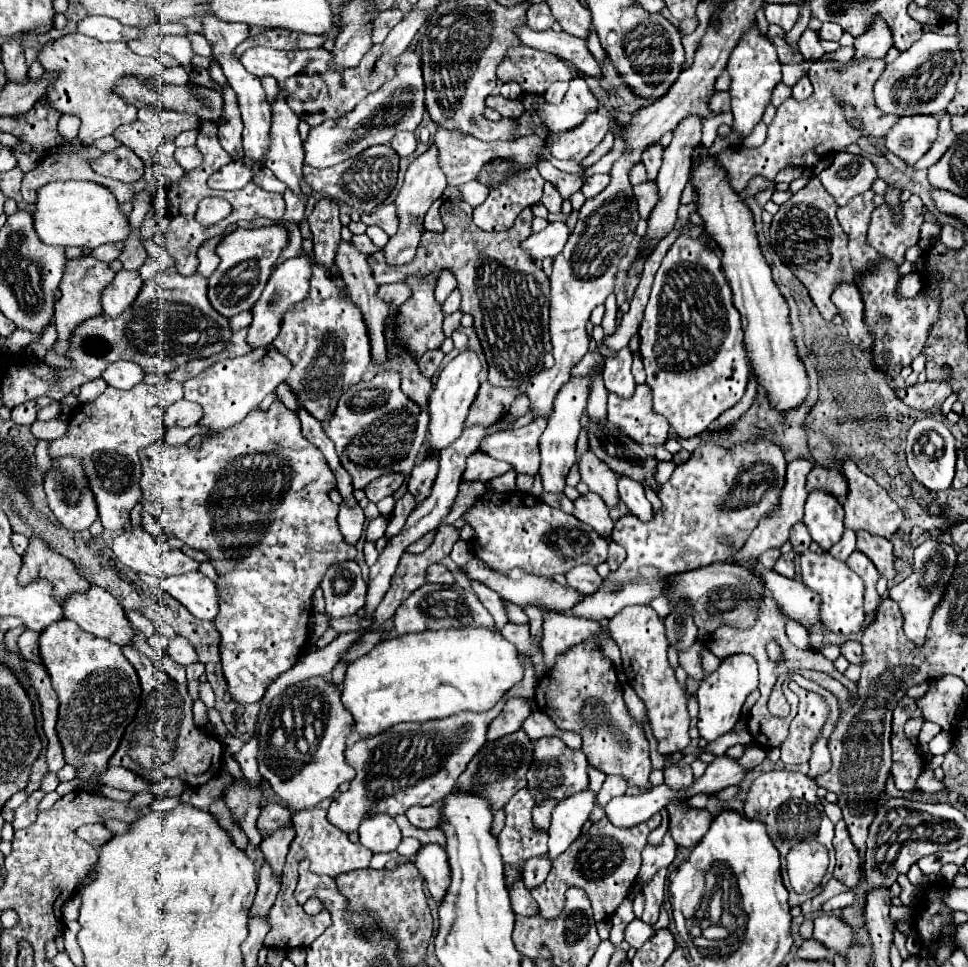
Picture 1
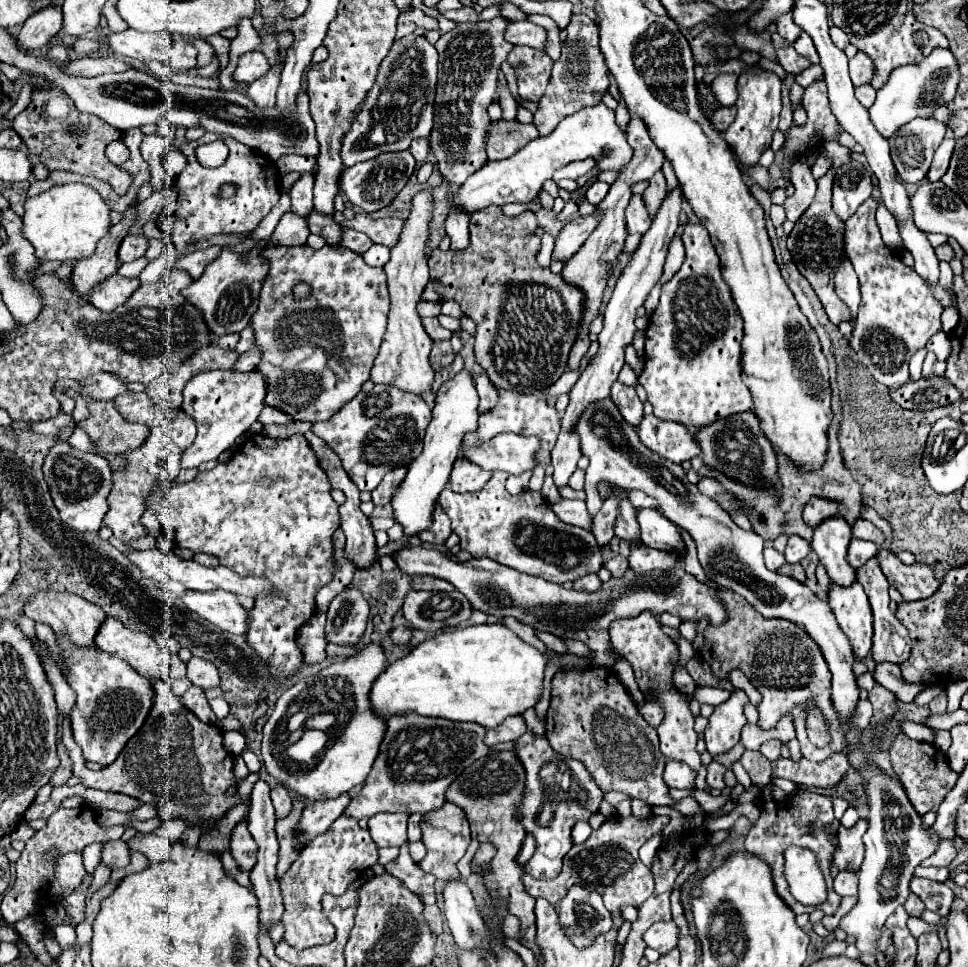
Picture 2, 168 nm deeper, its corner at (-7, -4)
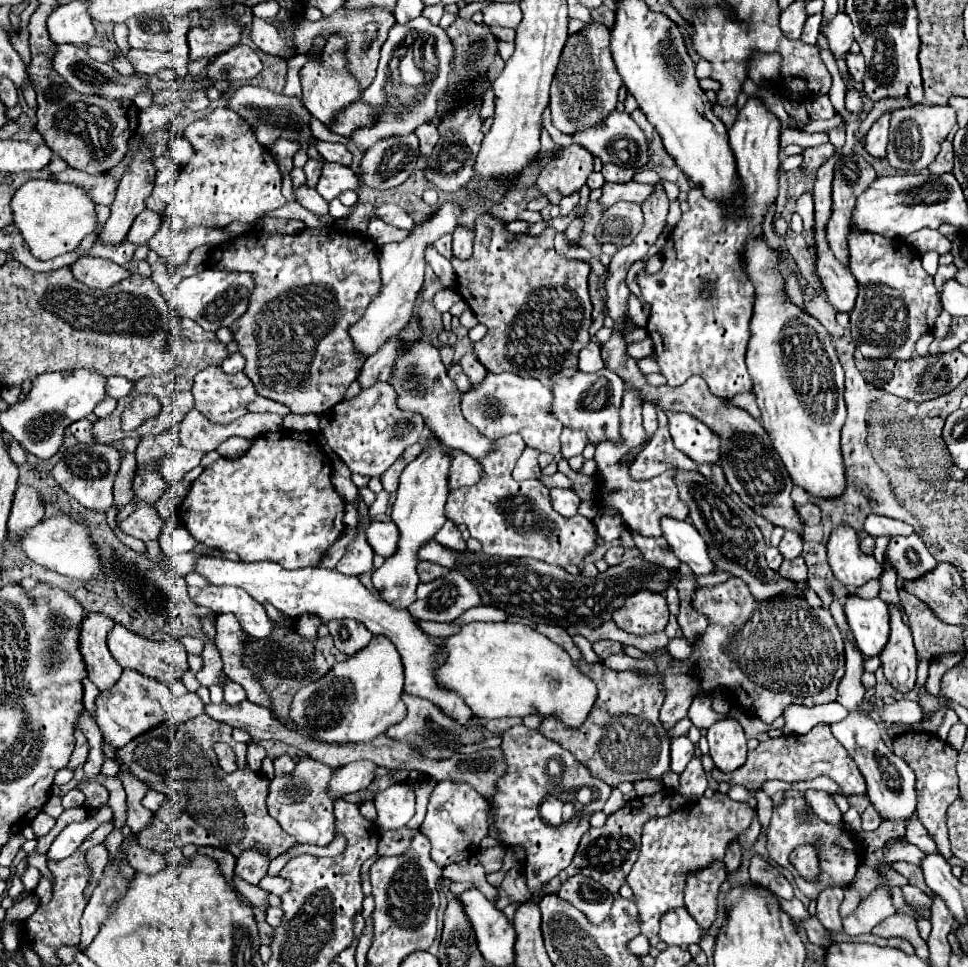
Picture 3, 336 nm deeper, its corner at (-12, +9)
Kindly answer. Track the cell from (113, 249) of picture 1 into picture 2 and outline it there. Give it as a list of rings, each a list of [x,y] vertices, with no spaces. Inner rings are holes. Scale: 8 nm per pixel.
[[[128,234],[118,250],[118,260],[120,264],[124,262],[134,262],[138,258],[142,258],[148,250],[148,238],[146,236],[138,236],[138,234]]]

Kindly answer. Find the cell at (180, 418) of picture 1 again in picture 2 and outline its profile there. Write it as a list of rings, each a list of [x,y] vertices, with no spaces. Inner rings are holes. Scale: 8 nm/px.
[[[182,410],[176,414],[176,418],[172,420],[172,440],[176,442],[178,448],[188,448],[192,446],[196,438],[196,426],[192,422],[192,418],[188,418],[188,414],[184,414]]]

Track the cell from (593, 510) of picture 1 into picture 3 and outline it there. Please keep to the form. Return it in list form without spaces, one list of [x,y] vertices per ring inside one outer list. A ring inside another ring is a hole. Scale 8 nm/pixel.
[[[555,487],[555,489],[551,489],[551,505],[563,517],[573,517],[573,515],[577,515],[581,499],[573,489],[557,489]]]

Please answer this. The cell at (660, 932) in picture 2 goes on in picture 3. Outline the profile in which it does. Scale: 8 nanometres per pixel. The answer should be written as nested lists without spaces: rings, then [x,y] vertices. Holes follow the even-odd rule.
[[[685,907],[671,909],[661,917],[661,931],[659,939],[667,945],[681,945],[687,947],[691,943],[699,943],[703,939],[703,931],[693,921],[689,911]]]

